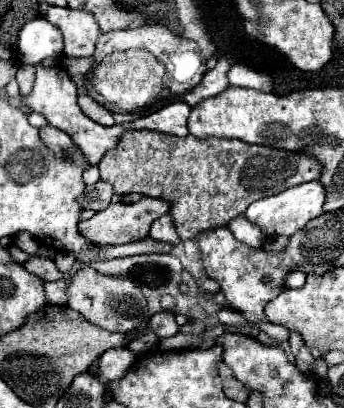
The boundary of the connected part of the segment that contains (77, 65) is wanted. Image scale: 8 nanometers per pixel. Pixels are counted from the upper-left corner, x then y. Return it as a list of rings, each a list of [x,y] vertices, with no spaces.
[[[68,58],[68,60],[64,60],[64,66],[66,66],[66,70],[68,70],[70,76],[90,72],[92,64],[94,64],[92,58]]]

